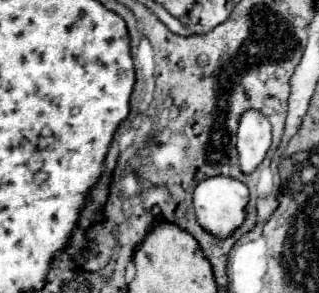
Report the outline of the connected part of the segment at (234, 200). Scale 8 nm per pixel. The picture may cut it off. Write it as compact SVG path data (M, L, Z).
M211 176L211 178L205 178L203 182L197 184L195 192L193 192L193 208L195 208L195 216L199 220L199 224L219 236L219 238L227 238L229 234L233 234L235 228L241 226L243 218L245 218L245 204L249 200L249 192L247 192L247 186L237 180L237 178L231 178L231 176Z

